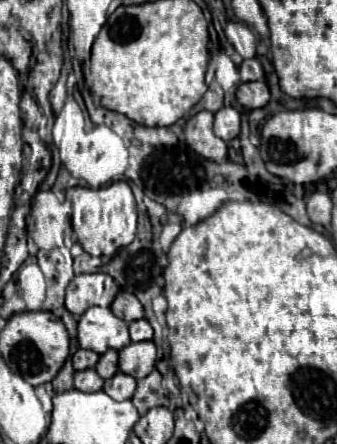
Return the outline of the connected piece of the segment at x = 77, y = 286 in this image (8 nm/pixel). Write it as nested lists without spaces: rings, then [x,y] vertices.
[[[78,274],[66,288],[66,310],[80,316],[90,306],[110,306],[116,290],[106,274]]]

